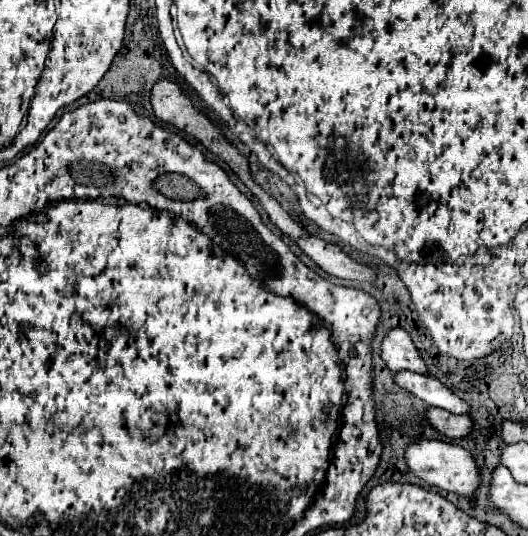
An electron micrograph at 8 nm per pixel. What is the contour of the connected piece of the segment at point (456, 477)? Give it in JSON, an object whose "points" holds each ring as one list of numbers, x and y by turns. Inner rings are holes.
{"points":[[419,440,405,448,405,460,415,476,425,480,429,486,457,494,457,496,475,496,475,490,481,484,481,470,469,450,449,444,443,440]]}

